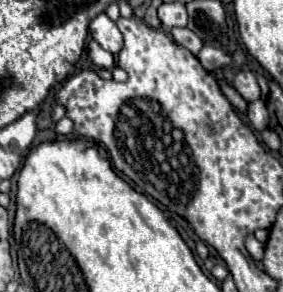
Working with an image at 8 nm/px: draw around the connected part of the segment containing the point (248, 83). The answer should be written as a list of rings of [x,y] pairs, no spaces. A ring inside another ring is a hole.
[[[239,71],[233,79],[233,87],[245,101],[259,99],[259,85],[255,81],[255,75],[251,71]]]

